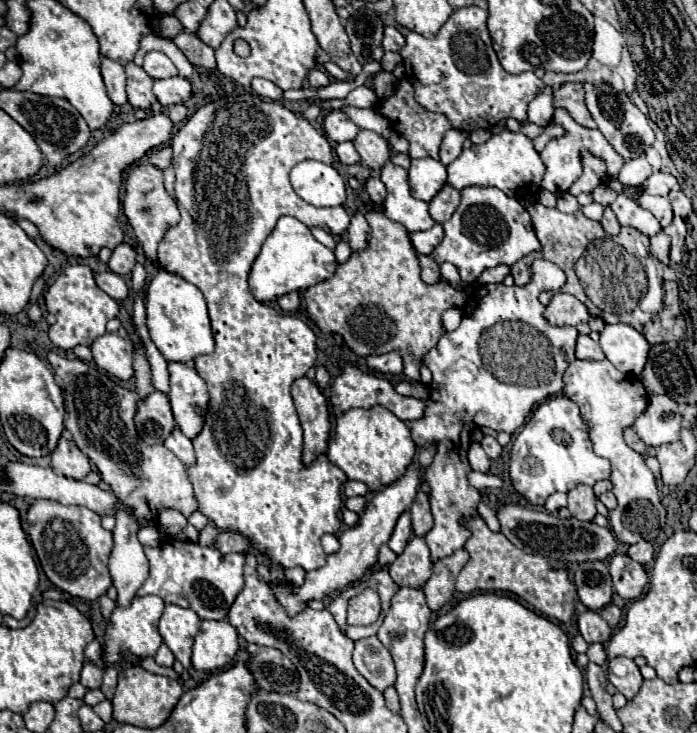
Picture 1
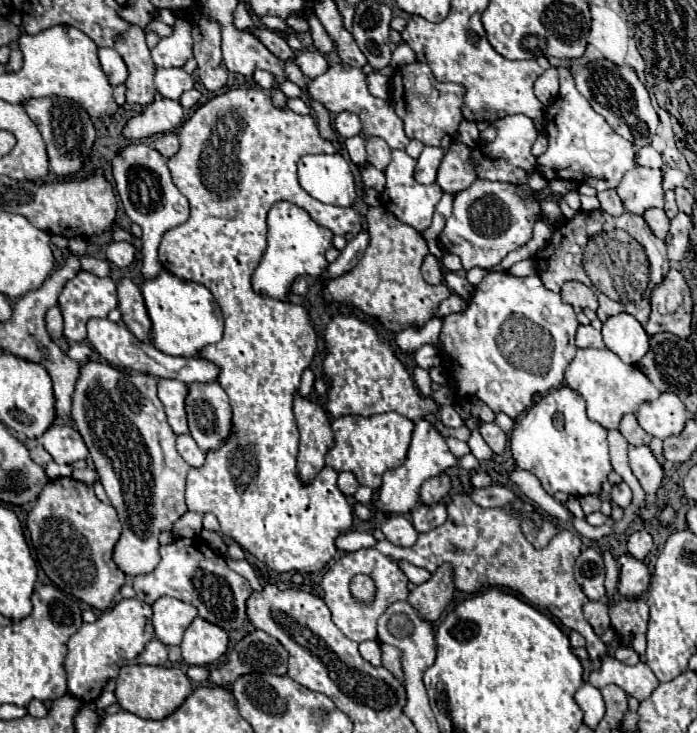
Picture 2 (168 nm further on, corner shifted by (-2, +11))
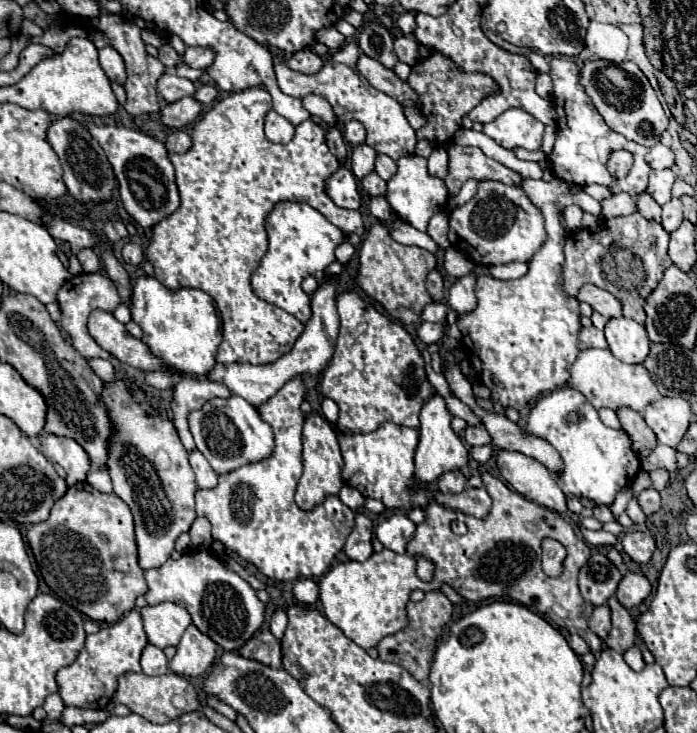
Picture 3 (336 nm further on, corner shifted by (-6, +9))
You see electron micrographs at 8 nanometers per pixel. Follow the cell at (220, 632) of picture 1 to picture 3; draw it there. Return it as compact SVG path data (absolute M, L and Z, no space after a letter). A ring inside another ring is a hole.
M190 625L176 647L176 655L170 661L170 671L184 677L198 677L210 669L216 659L216 651L218 645Z

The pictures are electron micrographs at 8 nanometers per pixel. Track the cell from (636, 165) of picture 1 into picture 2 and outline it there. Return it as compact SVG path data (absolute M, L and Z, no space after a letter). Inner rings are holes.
M646 145L646 147L638 149L638 153L636 153L636 163L642 165L642 167L660 169L660 167L662 167L662 157L660 157L660 153L658 153L654 147Z

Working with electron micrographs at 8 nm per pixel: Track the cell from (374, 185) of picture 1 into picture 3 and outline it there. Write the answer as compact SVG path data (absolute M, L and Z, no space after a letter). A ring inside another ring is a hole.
M368 173L366 177L360 179L362 189L370 195L370 197L378 197L378 195L386 195L386 181L382 181L378 177L378 173Z

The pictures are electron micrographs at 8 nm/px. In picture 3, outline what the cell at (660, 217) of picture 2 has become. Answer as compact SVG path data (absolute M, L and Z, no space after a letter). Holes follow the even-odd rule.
M646 191L638 195L638 199L636 199L636 207L638 207L638 211L640 211L646 219L660 221L660 205L658 205Z

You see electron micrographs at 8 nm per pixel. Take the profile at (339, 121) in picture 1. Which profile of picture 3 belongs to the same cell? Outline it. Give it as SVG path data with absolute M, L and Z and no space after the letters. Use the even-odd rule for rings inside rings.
M348 121L344 125L344 139L352 145L360 145L366 141L366 129L358 121Z

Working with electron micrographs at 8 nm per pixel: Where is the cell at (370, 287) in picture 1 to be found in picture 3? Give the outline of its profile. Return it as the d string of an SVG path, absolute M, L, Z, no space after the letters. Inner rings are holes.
M376 223L368 231L366 239L360 247L360 271L358 271L358 285L374 297L378 303L384 305L388 315L404 325L414 325L420 319L420 311L426 303L430 303L430 295L424 287L426 275L436 267L436 259L430 251L420 247L400 245L392 239L390 231Z

